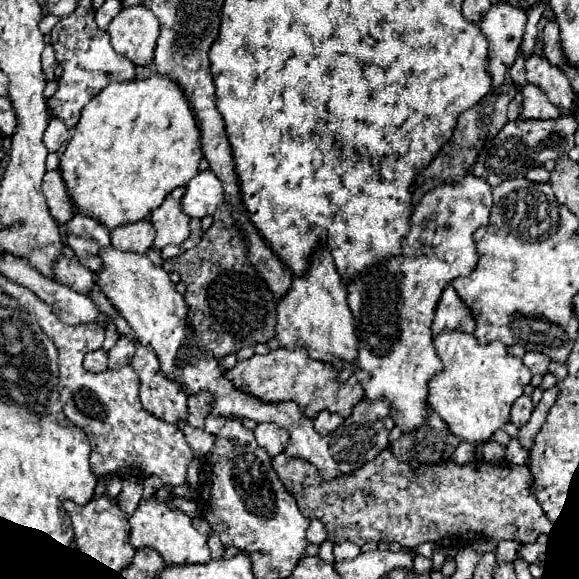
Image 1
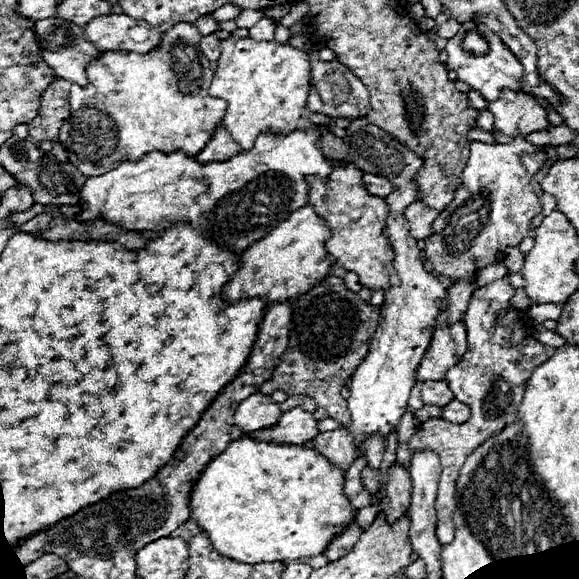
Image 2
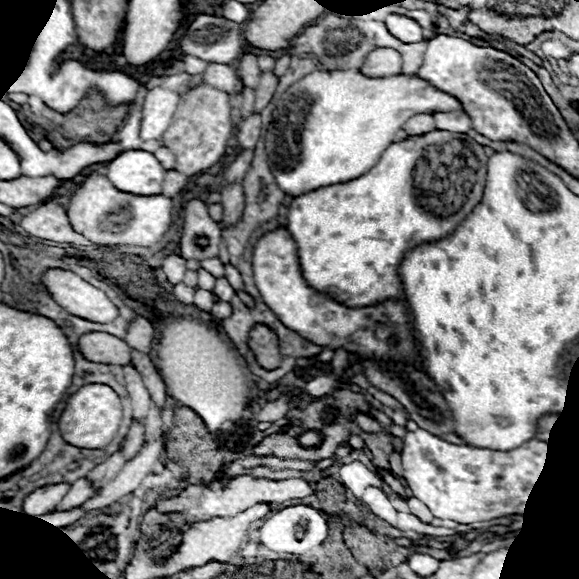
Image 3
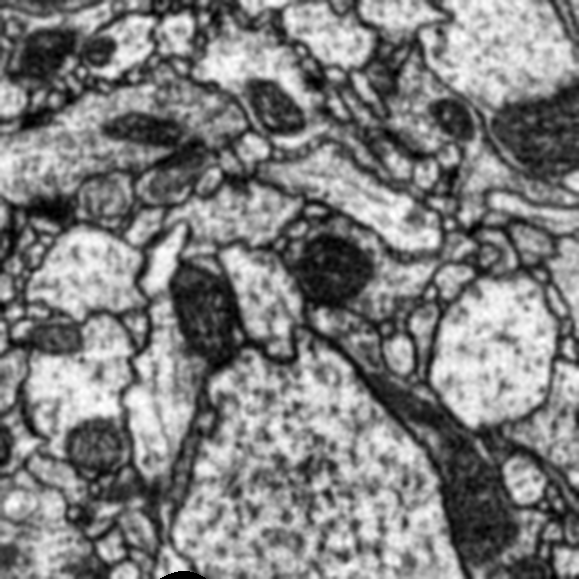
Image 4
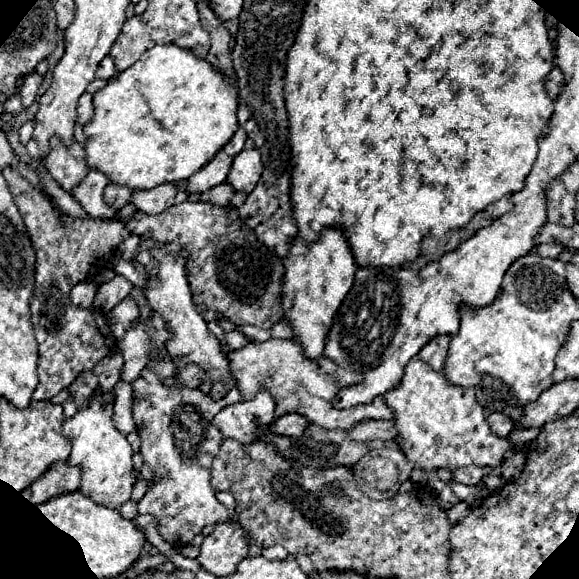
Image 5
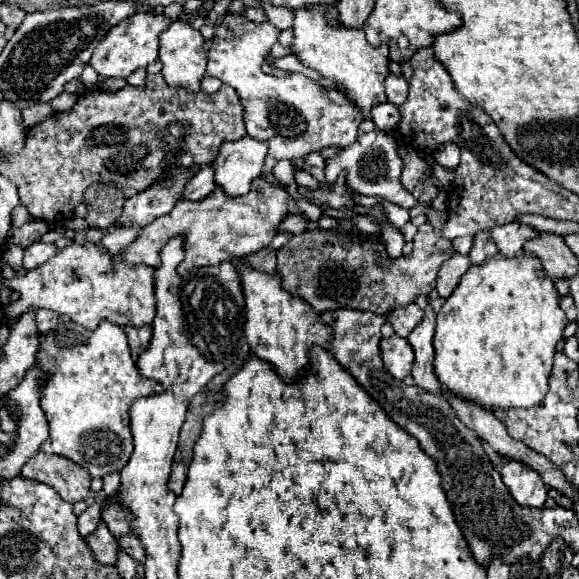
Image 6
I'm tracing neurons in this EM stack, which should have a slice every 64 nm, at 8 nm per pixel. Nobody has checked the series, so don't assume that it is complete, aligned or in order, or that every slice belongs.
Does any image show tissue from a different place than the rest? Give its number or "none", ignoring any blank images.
3

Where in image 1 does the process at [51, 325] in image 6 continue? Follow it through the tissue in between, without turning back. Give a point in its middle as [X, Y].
[538, 362]

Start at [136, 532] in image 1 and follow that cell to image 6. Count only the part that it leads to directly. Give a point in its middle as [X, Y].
[342, 54]

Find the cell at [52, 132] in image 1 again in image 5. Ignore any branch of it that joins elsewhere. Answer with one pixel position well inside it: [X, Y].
[106, 68]

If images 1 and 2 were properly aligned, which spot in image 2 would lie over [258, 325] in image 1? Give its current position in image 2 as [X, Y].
[337, 296]

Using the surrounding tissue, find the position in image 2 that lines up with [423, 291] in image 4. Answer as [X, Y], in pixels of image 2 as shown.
[320, 419]

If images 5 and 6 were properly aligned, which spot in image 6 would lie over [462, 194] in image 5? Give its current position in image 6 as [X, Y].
[214, 472]

